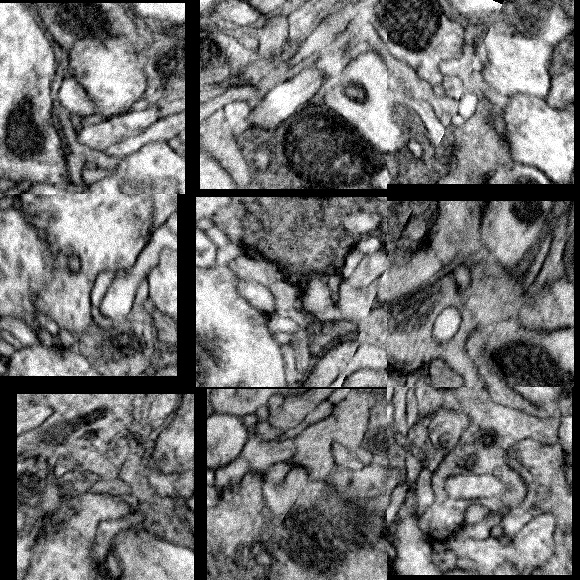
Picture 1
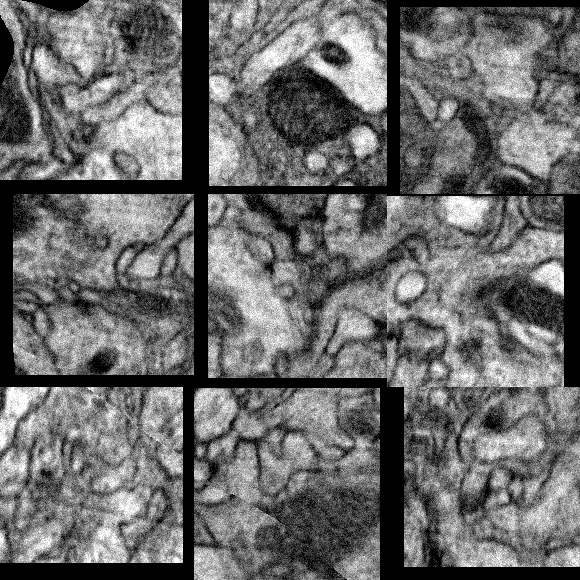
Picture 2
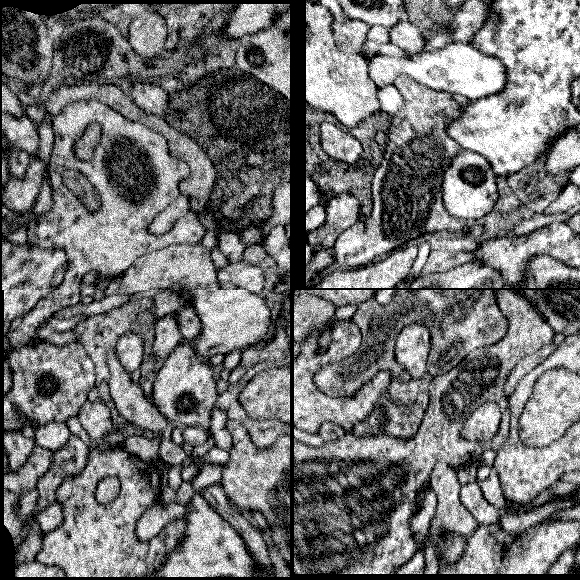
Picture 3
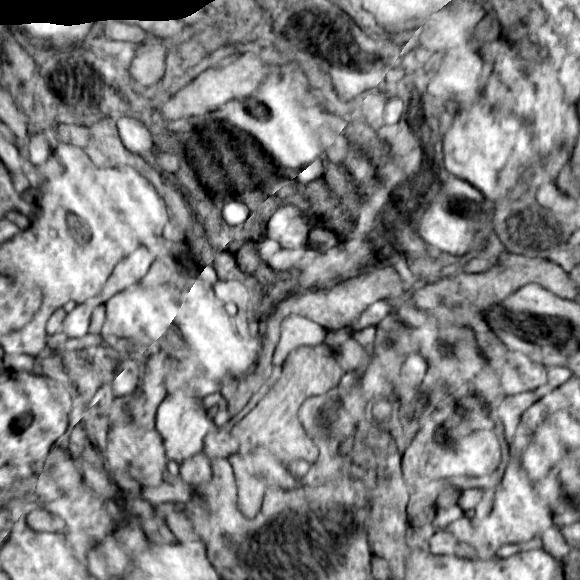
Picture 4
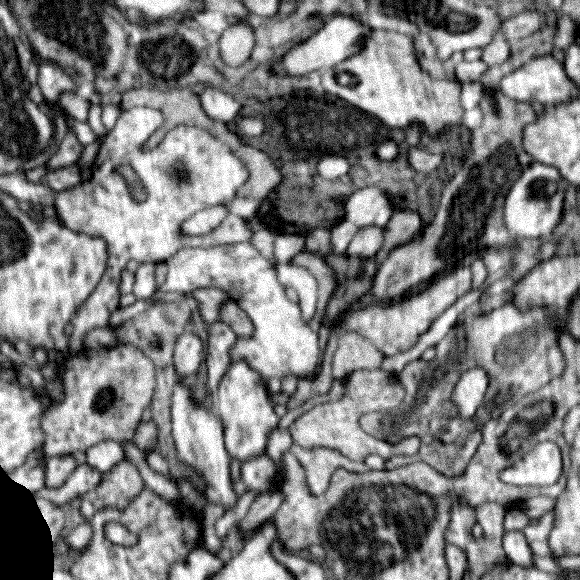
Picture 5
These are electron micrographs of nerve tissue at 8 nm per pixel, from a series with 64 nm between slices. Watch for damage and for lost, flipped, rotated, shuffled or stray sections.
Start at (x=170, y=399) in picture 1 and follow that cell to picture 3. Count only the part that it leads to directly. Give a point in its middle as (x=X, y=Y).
(x=130, y=348)

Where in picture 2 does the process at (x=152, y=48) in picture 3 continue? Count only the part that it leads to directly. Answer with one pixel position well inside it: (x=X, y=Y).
(x=244, y=16)

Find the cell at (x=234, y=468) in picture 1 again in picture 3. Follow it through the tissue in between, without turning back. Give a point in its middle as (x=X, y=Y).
(x=196, y=437)

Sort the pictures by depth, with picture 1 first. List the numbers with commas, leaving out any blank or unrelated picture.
1, 2, 4, 5, 3

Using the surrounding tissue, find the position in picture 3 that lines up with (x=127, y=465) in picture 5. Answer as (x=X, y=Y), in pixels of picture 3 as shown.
(x=79, y=444)

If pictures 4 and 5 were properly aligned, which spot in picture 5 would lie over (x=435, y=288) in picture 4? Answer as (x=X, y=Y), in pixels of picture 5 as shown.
(x=505, y=282)

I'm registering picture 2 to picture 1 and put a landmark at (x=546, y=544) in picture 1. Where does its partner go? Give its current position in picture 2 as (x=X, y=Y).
(x=563, y=503)

